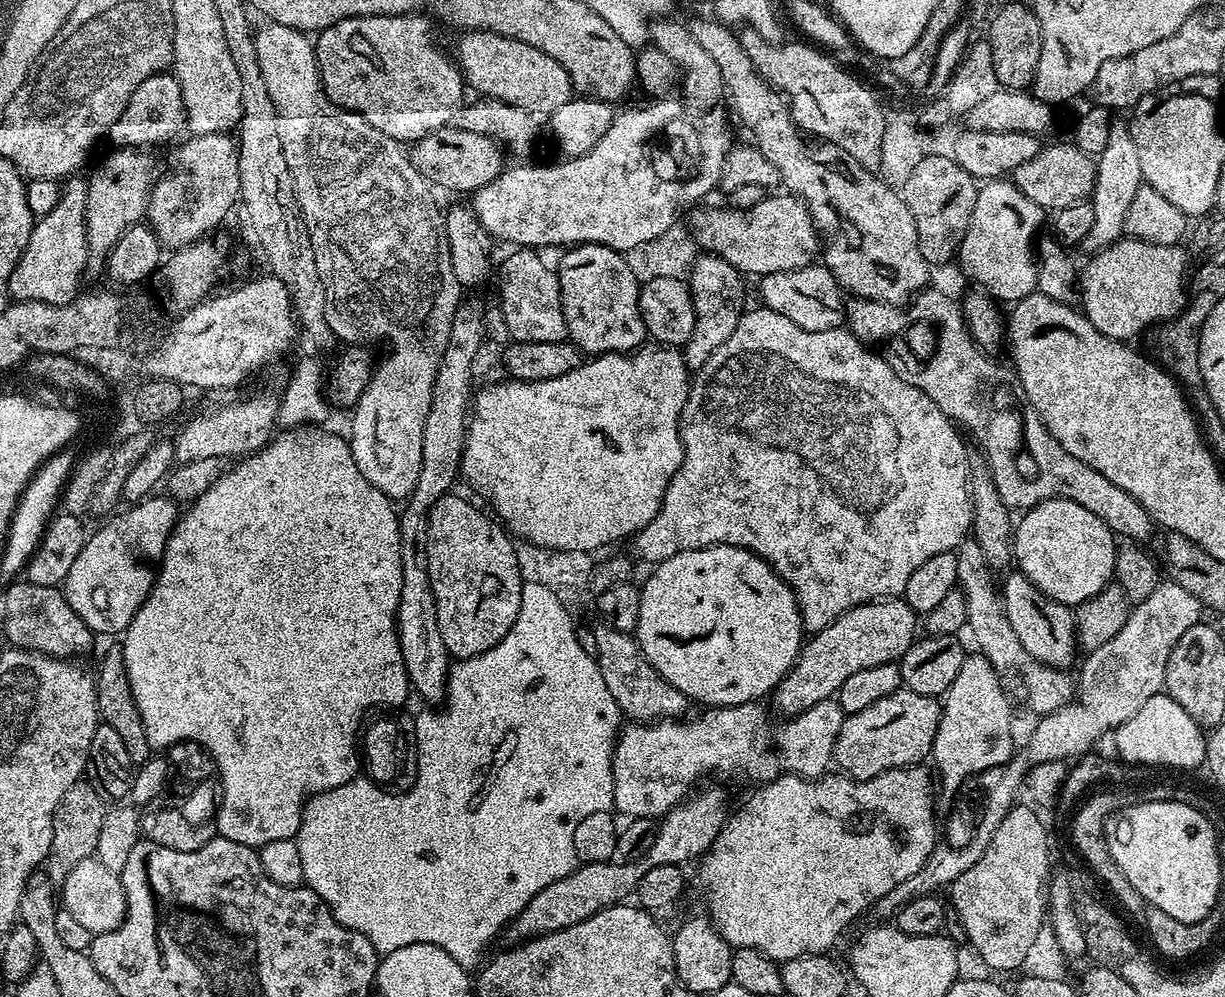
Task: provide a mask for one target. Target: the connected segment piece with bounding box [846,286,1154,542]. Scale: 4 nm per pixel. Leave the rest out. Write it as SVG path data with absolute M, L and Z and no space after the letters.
M929 286L900 307L877 300L849 299L846 304L846 327L863 344L869 345L873 352L879 352L881 358L899 372L906 383L921 388L944 416L951 418L969 437L972 435L980 443L988 459L986 470L992 475L994 486L998 486L998 494L1009 510L1027 510L1044 500L1069 500L1078 502L1078 506L1086 506L1086 510L1102 518L1113 533L1129 541L1145 542L1151 538L1154 528L1152 515L1131 494L1122 490L1122 486L1114 486L1106 474L1098 474L1098 470L1074 458L1074 454L1067 452L1054 439L1032 403L1014 383L1013 377L1009 373L1008 377L994 361L988 360L989 353L972 341L968 327L964 325L961 305L957 301L955 304L946 293Z

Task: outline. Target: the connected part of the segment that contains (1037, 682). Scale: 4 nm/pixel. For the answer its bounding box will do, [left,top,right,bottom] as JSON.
[955,538,1076,716]

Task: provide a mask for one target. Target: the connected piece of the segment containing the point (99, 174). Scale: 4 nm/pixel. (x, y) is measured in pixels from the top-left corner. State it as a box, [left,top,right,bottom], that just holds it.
[88,147,158,261]

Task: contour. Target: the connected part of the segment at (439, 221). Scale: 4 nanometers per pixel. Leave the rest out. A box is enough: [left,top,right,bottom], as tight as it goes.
[256,23,462,502]

